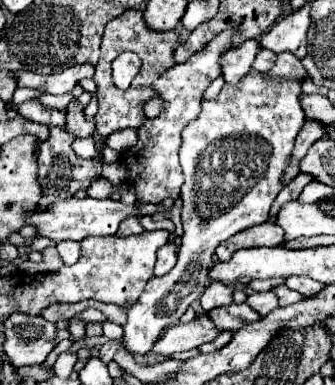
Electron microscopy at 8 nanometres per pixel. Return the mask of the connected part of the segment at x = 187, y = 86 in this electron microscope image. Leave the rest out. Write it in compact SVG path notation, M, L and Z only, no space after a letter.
M235 28L219 32L203 50L195 52L187 62L173 66L155 82L157 94L165 100L165 110L153 120L145 118L143 126L137 130L137 144L121 154L121 162L125 160L129 168L129 182L135 186L139 202L161 202L167 196L179 198L179 188L183 184L183 172L179 166L181 132L191 120L195 120L201 110L203 92L221 74L221 56L231 48L233 34Z

